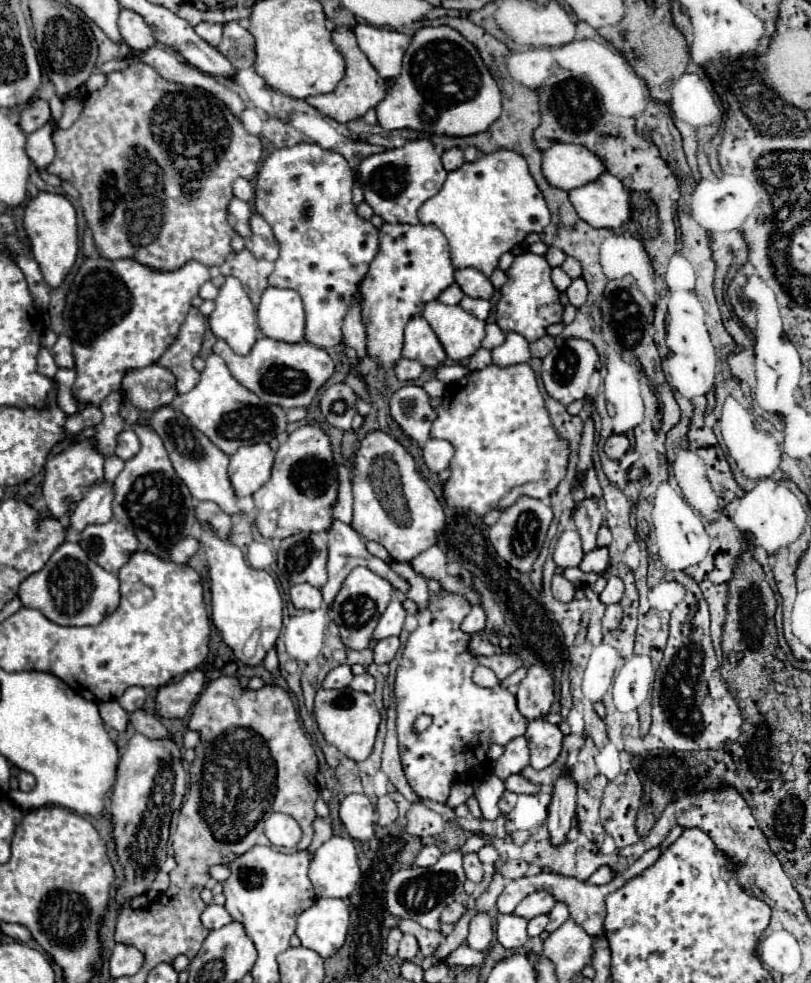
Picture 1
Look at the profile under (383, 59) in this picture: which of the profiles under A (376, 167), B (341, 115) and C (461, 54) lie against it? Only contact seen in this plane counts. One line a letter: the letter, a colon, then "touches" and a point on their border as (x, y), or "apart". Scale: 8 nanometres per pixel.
A: apart
B: touches (367, 57)
C: touches (402, 59)

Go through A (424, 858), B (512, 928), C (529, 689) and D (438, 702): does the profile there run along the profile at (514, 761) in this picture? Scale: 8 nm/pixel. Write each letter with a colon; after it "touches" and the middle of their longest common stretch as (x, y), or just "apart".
A: apart
B: apart
C: apart
D: touches (512, 739)

